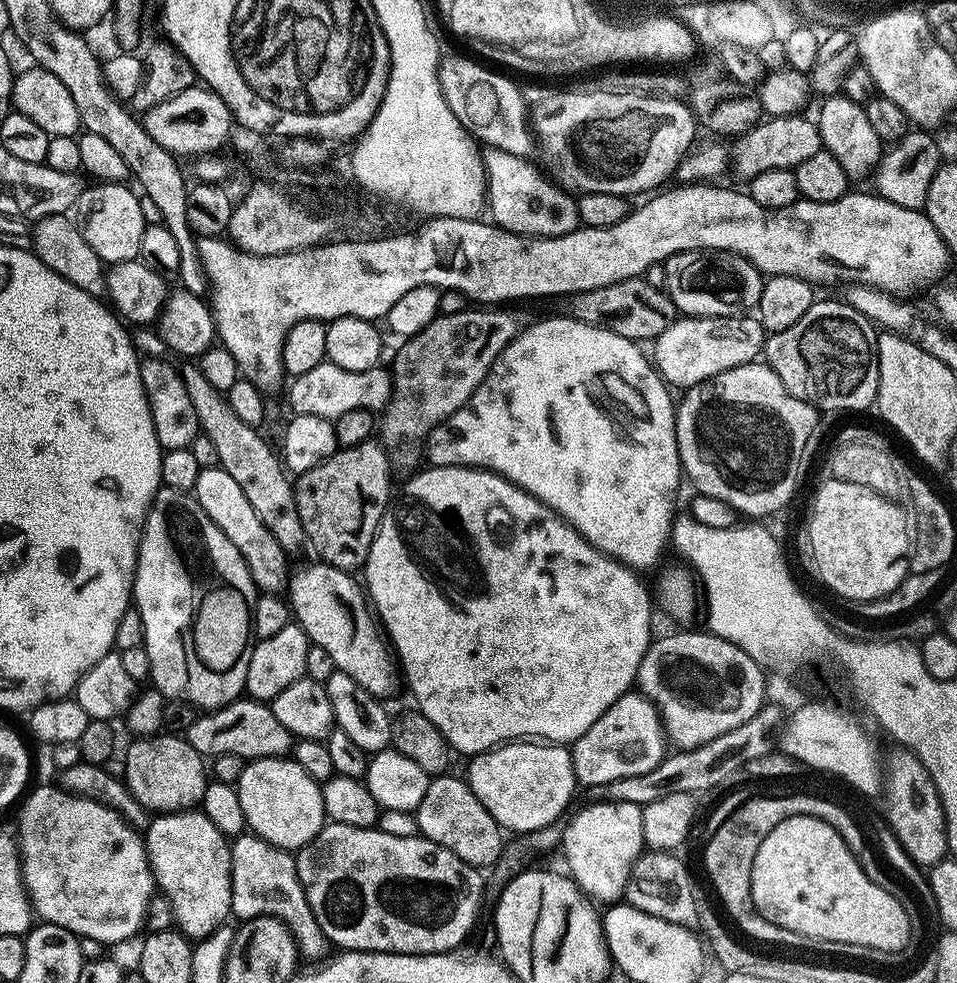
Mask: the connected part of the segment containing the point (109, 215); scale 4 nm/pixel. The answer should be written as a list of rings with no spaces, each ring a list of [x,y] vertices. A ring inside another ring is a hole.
[[[96,182],[93,188],[85,187],[74,209],[75,215],[80,215],[78,227],[81,235],[98,258],[108,266],[137,259],[142,246],[142,230],[145,223],[140,196],[132,193],[122,183],[124,182]]]

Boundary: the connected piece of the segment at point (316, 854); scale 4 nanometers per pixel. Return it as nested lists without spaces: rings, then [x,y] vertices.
[[[328,822],[295,857],[310,910],[324,937],[340,950],[406,952],[411,956],[451,952],[459,949],[459,944],[471,934],[484,904],[481,869],[419,834],[398,838],[395,834],[386,834],[379,826],[355,828]]]

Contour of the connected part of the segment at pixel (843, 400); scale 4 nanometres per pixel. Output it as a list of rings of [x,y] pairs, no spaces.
[[[817,299],[815,304],[790,326],[781,332],[773,332],[765,339],[762,349],[763,359],[769,368],[782,378],[782,386],[794,394],[794,398],[802,398],[813,408],[824,412],[860,412],[863,408],[872,408],[878,394],[878,350],[876,338],[878,332],[873,324],[854,306],[844,303],[843,299]]]

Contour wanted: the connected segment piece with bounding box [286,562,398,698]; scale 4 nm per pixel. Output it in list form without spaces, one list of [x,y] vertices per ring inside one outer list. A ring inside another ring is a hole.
[[[327,562],[319,563],[308,564],[297,572],[295,569],[287,577],[286,599],[295,621],[312,644],[329,651],[339,671],[355,677],[372,696],[385,698],[394,695],[398,664],[378,627],[377,617],[366,599],[365,591],[356,586],[356,580],[352,577],[355,575]]]

